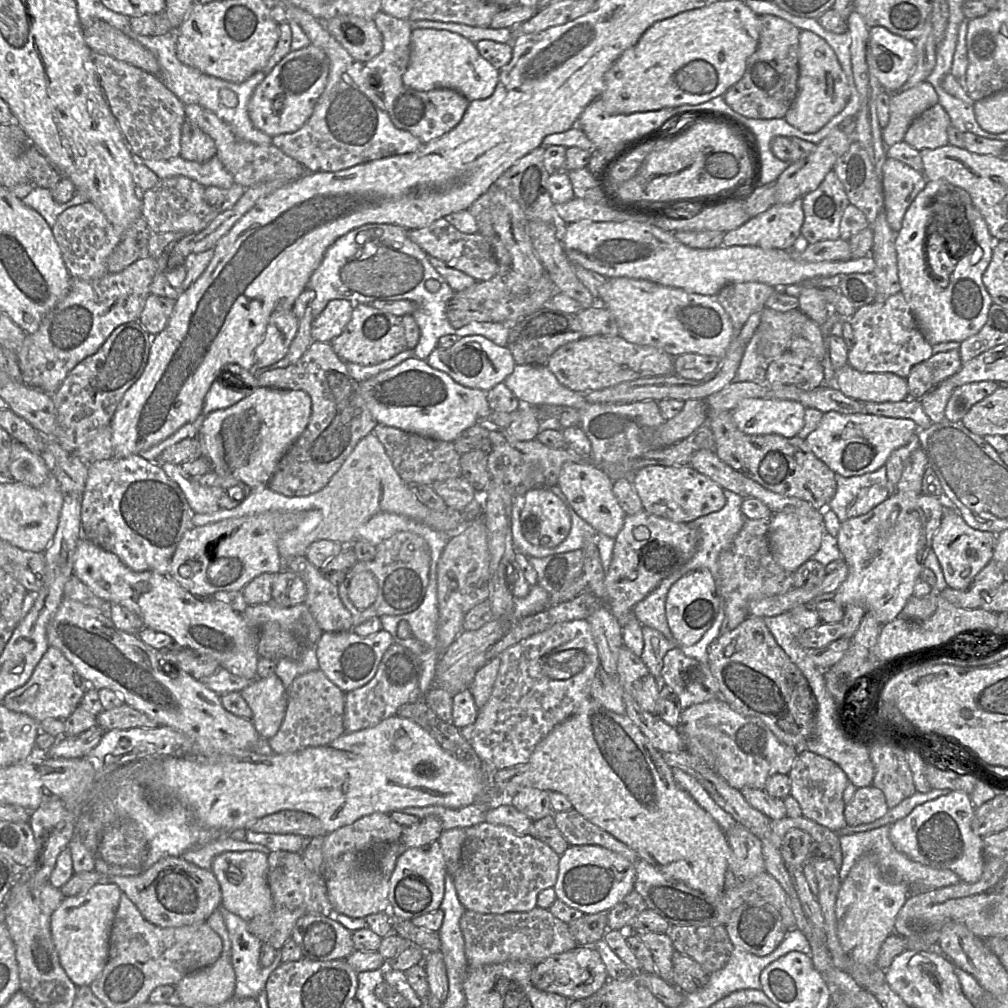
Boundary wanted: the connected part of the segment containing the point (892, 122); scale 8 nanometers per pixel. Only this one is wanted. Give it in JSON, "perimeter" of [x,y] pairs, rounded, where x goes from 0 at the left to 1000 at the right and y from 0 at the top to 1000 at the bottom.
{"perimeter":[[[920,80],[913,81],[905,87],[884,92],[882,121],[875,129],[878,145],[882,146],[896,140],[905,120],[930,102],[931,93]]]}

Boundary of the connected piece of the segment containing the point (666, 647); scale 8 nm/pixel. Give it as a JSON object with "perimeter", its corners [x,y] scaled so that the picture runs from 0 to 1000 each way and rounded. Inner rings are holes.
{"perimeter":[[[637,621],[637,630],[639,641],[635,654],[654,677],[655,684],[655,682],[659,680],[656,676],[658,653],[670,639],[662,635],[654,626],[643,621]]]}

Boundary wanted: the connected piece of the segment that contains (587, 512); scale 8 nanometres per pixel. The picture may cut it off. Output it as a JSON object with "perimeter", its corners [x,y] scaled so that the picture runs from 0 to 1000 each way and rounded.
{"perimeter":[[[563,458],[558,462],[553,482],[569,507],[594,531],[610,535],[621,513],[608,490],[609,477],[594,463],[584,458]]]}

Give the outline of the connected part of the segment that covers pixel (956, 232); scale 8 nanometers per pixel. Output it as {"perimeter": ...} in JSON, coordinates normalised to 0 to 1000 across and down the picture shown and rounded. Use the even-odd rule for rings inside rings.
{"perimeter":[[[934,179],[920,181],[901,205],[895,225],[888,236],[894,291],[923,342],[941,338],[954,339],[967,332],[978,320],[981,307],[985,302],[974,280],[974,274],[984,257],[987,238],[964,199],[963,202],[959,202],[952,196],[953,191],[941,188],[939,183],[942,182]],[[936,195],[945,195],[945,201],[956,204],[957,215],[947,213],[949,215],[945,216],[945,222],[935,222],[932,218],[935,218]],[[922,225],[919,238],[924,234],[934,234],[943,238],[955,250],[938,286],[931,285],[934,277],[928,278],[924,268],[921,270],[918,263],[918,227]]]}

